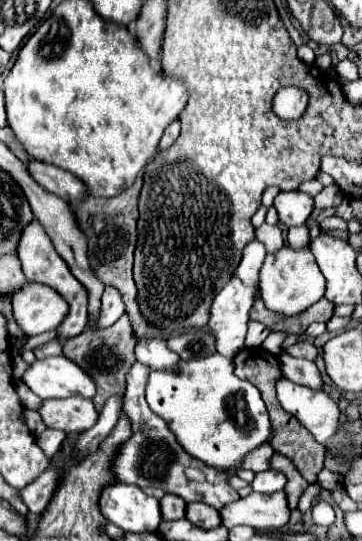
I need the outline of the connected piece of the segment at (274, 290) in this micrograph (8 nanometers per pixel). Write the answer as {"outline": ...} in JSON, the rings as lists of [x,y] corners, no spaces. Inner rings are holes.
{"outline":[[[309,218],[309,219],[308,219],[308,220],[307,220],[307,223],[308,223],[308,225],[309,225],[309,234],[310,234],[310,241],[309,241],[309,243],[308,243],[308,245],[307,245],[307,246],[306,246],[306,247],[300,247],[300,249],[292,249],[292,247],[290,247],[290,245],[284,245],[284,247],[282,247],[282,249],[278,249],[278,251],[276,251],[276,253],[270,253],[270,255],[266,255],[266,259],[264,259],[264,263],[262,263],[262,269],[260,269],[260,291],[262,291],[262,299],[264,299],[264,303],[266,303],[266,307],[268,307],[268,309],[270,309],[270,311],[276,311],[276,313],[284,313],[284,315],[296,315],[296,313],[302,313],[302,311],[304,311],[304,309],[308,309],[308,307],[310,307],[310,305],[314,305],[314,303],[316,303],[316,301],[318,301],[318,299],[320,299],[320,297],[322,297],[322,295],[324,295],[324,289],[326,289],[326,287],[324,287],[324,285],[326,285],[326,281],[324,281],[324,277],[322,277],[322,273],[320,273],[320,269],[318,269],[318,265],[316,265],[316,261],[314,261],[314,255],[312,255],[312,253],[311,253],[311,251],[310,251],[310,242],[311,242],[311,241],[312,241],[312,240],[313,240],[313,239],[314,239],[314,238],[315,238],[315,237],[317,237],[317,236],[318,236],[318,235],[319,235],[319,228],[318,228],[318,224],[317,224],[317,223],[316,223],[316,222],[315,222],[315,221],[314,221],[314,220],[312,220],[312,219],[310,219],[310,218]]]}

